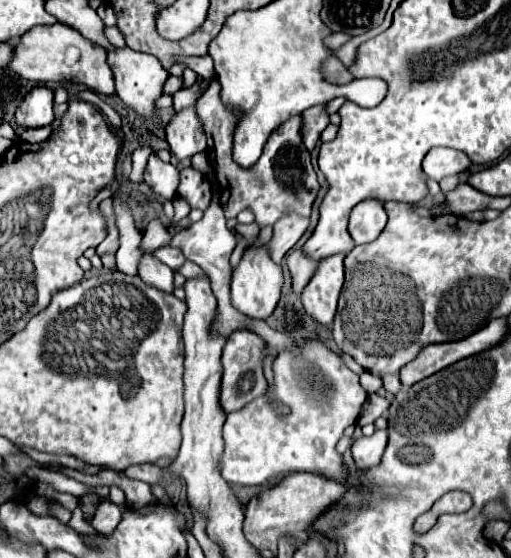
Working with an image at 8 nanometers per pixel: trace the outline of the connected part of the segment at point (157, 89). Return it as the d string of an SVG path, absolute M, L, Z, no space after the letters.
M122 47L116 51L108 51L108 65L116 79L118 97L126 105L130 105L138 115L152 119L152 115L156 111L154 101L162 95L162 85L168 79L168 71L164 71L164 67L160 67L160 61L148 53L138 53L138 51L132 51L130 47Z

